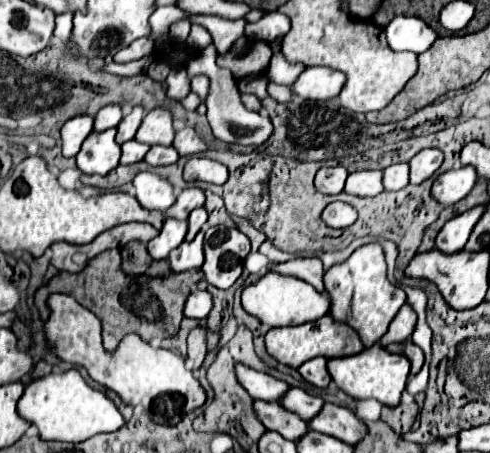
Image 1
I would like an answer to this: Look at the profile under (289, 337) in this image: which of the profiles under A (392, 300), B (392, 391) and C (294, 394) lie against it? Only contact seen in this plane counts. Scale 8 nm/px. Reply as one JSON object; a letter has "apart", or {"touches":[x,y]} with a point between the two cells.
{"A":{"touches":[350,327]},"B":{"touches":[346,356]},"C":"apart"}

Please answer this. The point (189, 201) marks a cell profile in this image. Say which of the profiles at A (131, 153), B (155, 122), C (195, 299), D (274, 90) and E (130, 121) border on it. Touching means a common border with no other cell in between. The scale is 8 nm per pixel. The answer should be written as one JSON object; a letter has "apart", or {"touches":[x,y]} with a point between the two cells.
{"A":"apart","B":"apart","C":"apart","D":"apart","E":"apart"}

